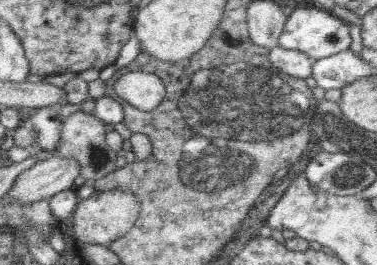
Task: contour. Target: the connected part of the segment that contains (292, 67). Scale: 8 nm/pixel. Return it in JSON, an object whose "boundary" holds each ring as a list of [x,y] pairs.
{"boundary":[[[277,45],[270,49],[269,61],[292,78],[305,80],[312,75],[314,59],[294,49],[283,49]]]}

